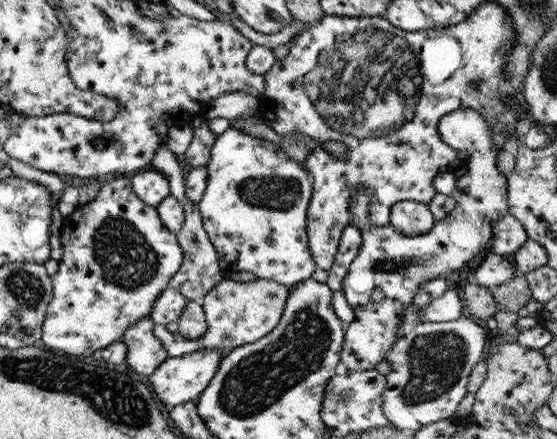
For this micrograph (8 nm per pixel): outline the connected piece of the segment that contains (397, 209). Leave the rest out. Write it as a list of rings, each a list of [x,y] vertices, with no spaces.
[[[406,200],[393,205],[389,225],[400,234],[414,237],[429,233],[435,225],[435,220],[427,204]]]

